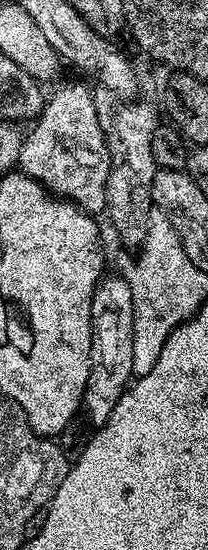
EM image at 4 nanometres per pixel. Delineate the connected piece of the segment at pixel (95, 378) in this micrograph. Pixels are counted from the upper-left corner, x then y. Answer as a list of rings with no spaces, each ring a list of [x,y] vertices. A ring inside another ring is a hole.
[[[103,277],[98,285],[94,287],[94,295],[92,296],[92,348],[90,349],[90,371],[88,372],[88,384],[86,391],[82,397],[85,417],[91,427],[97,428],[104,425],[112,416],[112,408],[116,408],[116,404],[120,400],[120,396],[125,394],[131,381],[134,369],[132,368],[132,332],[134,331],[134,305],[132,304],[132,288],[127,284],[125,277],[118,278]]]

